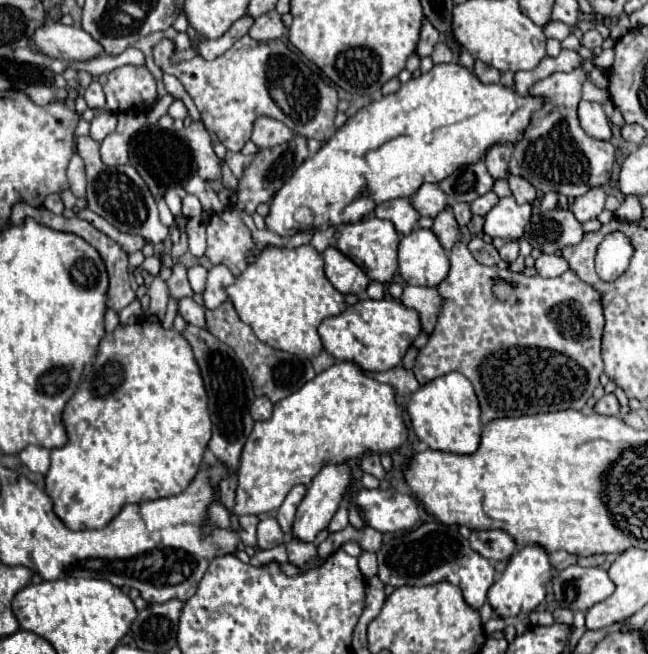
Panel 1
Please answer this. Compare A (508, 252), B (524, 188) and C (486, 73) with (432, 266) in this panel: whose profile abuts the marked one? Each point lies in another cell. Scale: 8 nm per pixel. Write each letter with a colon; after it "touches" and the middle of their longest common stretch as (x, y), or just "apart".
A: apart
B: apart
C: apart

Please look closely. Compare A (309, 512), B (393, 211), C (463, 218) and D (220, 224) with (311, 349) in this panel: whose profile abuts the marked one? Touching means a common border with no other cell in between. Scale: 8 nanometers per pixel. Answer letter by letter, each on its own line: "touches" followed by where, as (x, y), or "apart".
A: apart
B: apart
C: apart
D: touches (242, 271)

